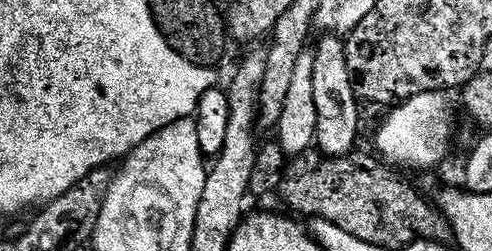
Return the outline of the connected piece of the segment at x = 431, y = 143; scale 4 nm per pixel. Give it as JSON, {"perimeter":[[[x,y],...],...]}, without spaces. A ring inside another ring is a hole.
{"perimeter":[[[444,92],[424,93],[400,102],[377,133],[376,152],[397,167],[408,161],[413,165],[439,164],[448,155],[453,141],[453,105],[445,97],[448,96]]]}

